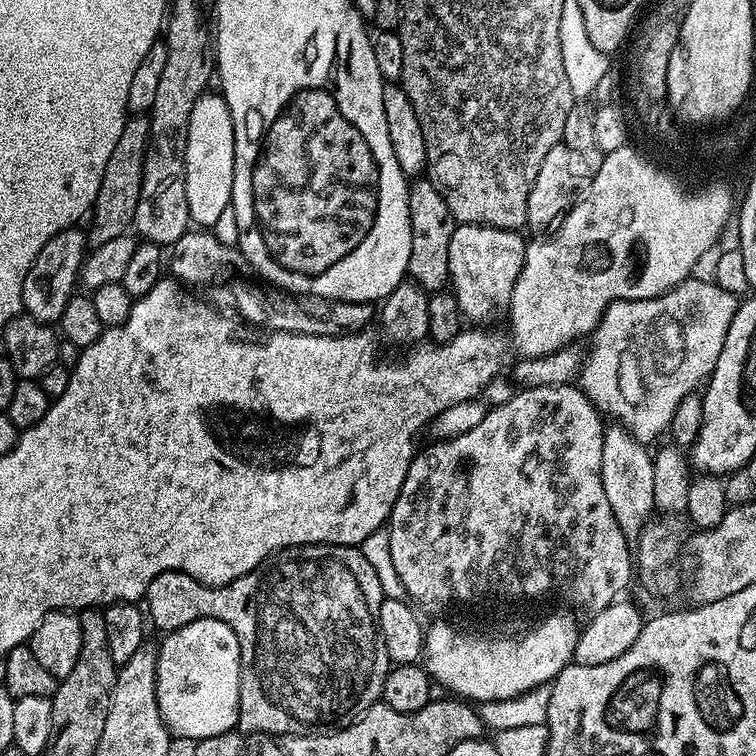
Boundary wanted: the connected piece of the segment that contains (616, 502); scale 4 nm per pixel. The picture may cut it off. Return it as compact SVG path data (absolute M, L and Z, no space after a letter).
M612 422L607 425L602 446L602 486L614 518L618 521L623 536L630 542L639 539L641 530L651 519L655 511L654 504L654 468L649 449L633 438L625 425Z

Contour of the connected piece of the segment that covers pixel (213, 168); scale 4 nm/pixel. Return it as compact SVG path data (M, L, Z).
M205 91L198 102L194 102L190 130L186 134L184 176L191 223L212 230L222 210L231 205L234 186L234 122L230 106L219 91Z

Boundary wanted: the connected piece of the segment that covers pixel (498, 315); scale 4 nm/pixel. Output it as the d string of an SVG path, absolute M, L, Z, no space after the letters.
M457 224L450 238L450 270L448 279L450 291L460 307L461 317L476 326L492 326L495 320L503 321L508 315L510 294L518 274L522 270L526 240L520 237L519 231L507 232L501 228L487 228L481 224Z

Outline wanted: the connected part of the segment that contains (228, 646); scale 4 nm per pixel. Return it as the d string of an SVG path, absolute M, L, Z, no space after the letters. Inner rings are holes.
M202 618L167 633L156 649L156 697L162 722L180 740L215 741L240 722L240 647L226 622Z

